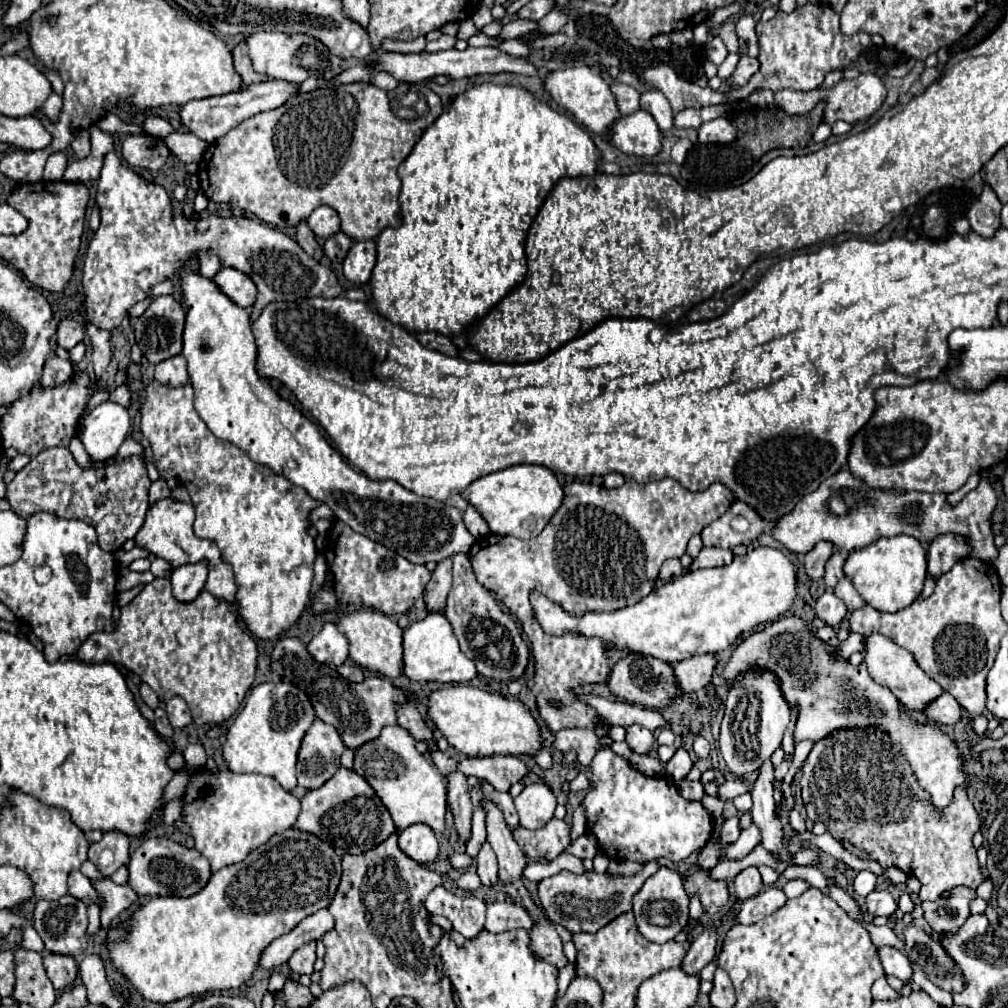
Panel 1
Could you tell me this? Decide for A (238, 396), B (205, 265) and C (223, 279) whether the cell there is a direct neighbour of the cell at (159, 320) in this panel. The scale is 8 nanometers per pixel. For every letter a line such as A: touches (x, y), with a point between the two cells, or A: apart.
A: touches (183, 326)
B: apart
C: apart

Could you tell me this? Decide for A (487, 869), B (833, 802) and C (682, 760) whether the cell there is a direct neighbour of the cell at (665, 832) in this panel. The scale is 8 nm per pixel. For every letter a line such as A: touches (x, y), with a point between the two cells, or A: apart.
A: apart
B: apart
C: touches (670, 780)

